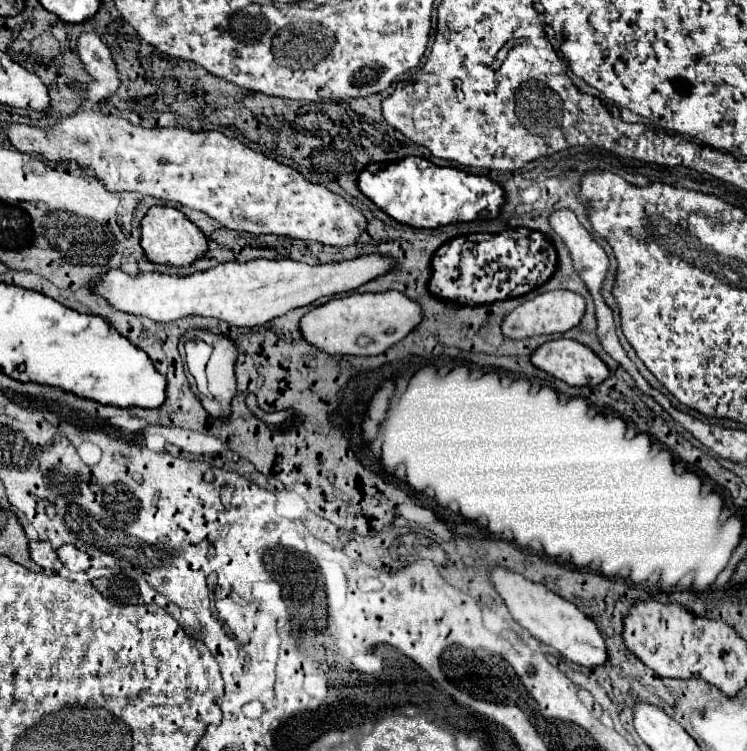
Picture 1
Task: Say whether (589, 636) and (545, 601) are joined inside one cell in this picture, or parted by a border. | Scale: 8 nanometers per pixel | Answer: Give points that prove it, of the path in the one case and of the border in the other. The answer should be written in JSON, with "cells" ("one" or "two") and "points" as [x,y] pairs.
{"cells":"one","points":[[564,623]]}

